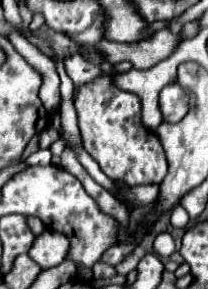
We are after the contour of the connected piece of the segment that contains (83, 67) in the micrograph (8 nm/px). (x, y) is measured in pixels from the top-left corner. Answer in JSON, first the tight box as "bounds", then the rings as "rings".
{"bounds":[63,53,104,100],"rings":[[[79,53],[64,58],[63,63],[66,73],[75,85],[73,100],[75,100],[75,92],[77,92],[79,86],[91,82],[91,80],[104,73],[100,67],[86,61]]]}

